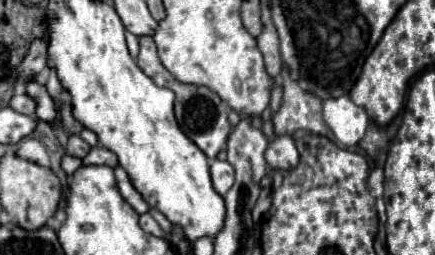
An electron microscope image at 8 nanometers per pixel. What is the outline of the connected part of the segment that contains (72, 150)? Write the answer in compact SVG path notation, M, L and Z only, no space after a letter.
M70 136L68 138L68 146L66 146L66 152L70 156L78 156L78 158L84 158L88 152L90 152L90 146L80 138L80 136Z

